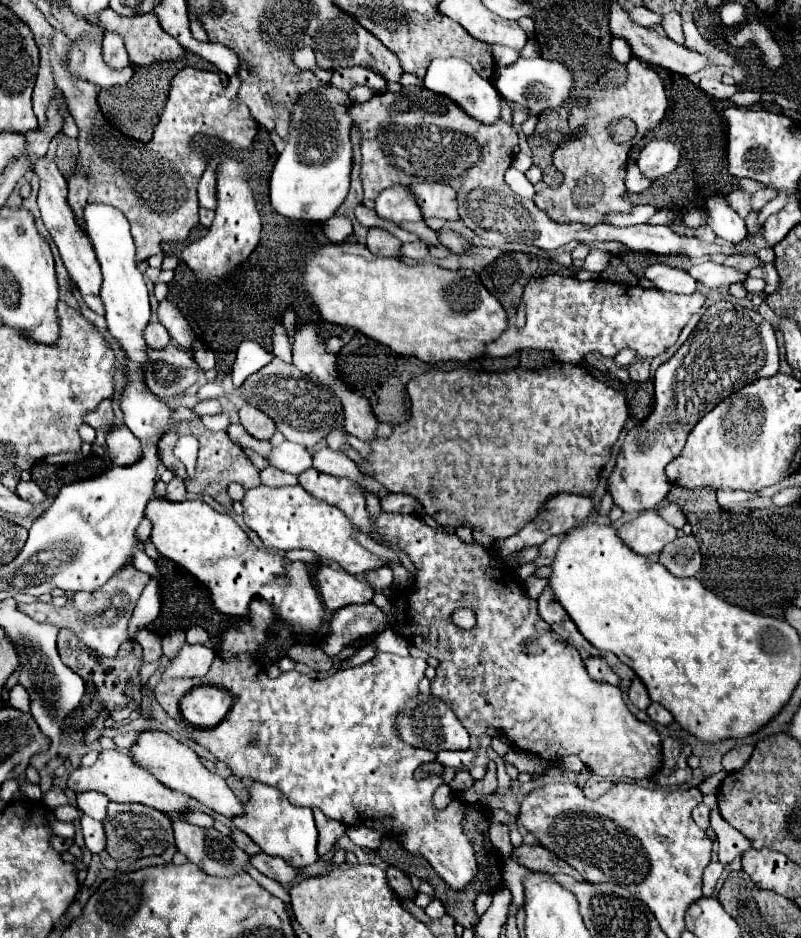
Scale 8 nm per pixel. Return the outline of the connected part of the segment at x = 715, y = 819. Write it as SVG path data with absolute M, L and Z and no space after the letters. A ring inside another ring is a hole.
M718 810L710 812L710 826L716 832L716 838L720 842L718 856L722 864L730 864L736 856L744 856L750 850L750 840L744 838L740 832L736 832L726 820L722 820Z

